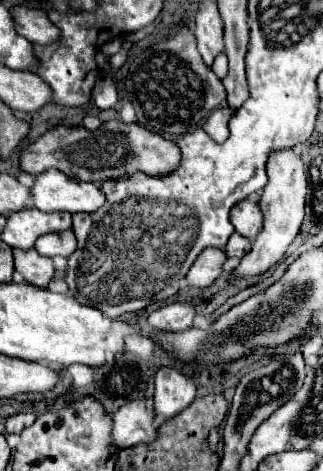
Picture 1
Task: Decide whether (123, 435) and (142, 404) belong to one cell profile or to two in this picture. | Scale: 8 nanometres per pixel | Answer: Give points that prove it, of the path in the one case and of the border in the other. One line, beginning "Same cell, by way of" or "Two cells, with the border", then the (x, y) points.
Same cell, by way of (130, 420)

